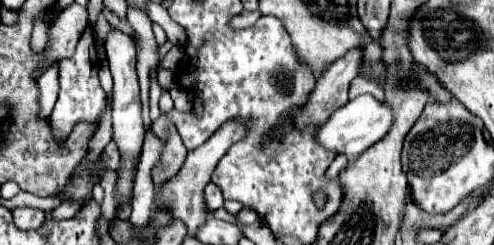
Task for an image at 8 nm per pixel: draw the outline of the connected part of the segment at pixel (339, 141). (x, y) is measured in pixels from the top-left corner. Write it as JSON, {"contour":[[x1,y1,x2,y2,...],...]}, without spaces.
{"contour":[[359,95,357,99,345,103,343,107,339,107,315,133,315,141,319,145,323,145,323,149,331,149,333,153,343,153,349,161,353,161,353,157,359,157,359,153,363,153,367,147,371,147,373,143,377,143,391,127,393,123,393,115,391,109,377,101,371,95]]}

